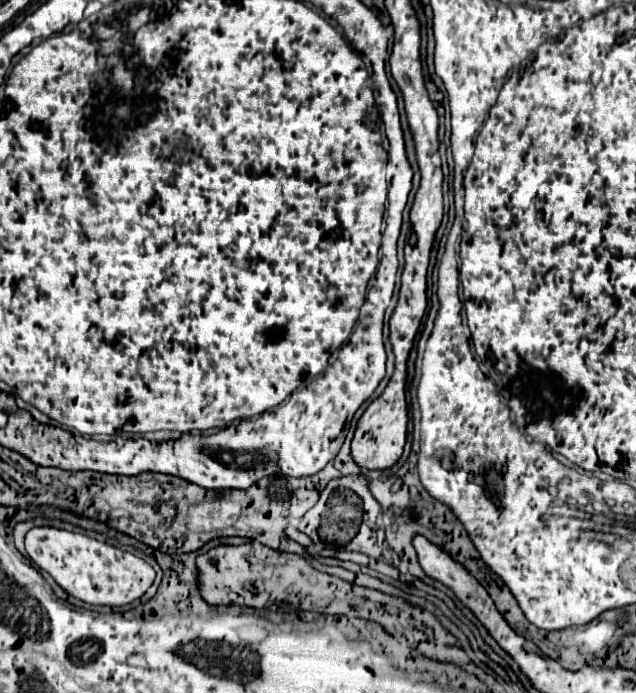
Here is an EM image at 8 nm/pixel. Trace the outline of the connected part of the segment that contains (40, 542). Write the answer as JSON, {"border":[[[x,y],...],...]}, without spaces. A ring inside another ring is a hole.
{"border":[[[33,528],[25,536],[25,550],[29,558],[51,574],[51,578],[73,598],[99,604],[99,606],[123,606],[141,598],[155,580],[155,570],[141,558],[113,548],[105,542],[97,542],[89,536],[57,530],[57,528]]]}

